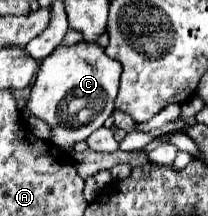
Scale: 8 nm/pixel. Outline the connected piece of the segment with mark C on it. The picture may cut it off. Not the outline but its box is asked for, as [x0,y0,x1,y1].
[26,41,122,153]

